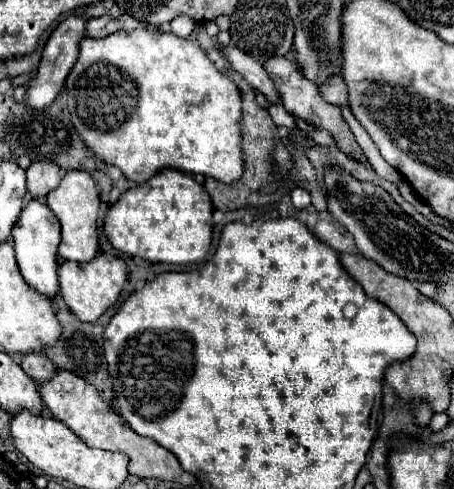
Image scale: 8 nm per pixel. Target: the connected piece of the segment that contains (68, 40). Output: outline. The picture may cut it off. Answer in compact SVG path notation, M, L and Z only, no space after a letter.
M69 16L55 28L49 42L45 44L43 60L41 60L41 66L37 70L37 80L31 80L27 86L27 96L25 96L27 108L43 110L43 108L51 106L51 102L55 100L55 96L59 94L59 90L67 78L67 72L73 68L73 64L77 60L77 46L79 46L79 40L83 38L83 26L85 26L85 18Z

